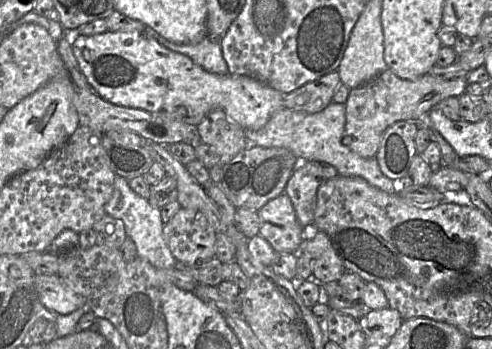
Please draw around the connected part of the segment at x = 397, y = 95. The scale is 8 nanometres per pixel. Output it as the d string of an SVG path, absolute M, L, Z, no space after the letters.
M386 69L370 81L350 90L345 102L346 123L342 143L362 158L375 157L382 135L390 126L399 121L416 122L442 100L463 95L467 85L467 77L443 80L426 74L416 80L405 80Z

